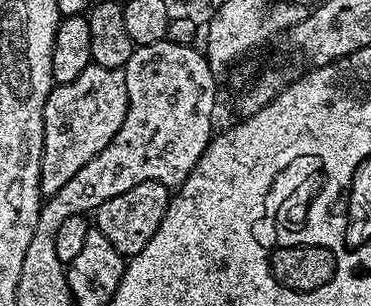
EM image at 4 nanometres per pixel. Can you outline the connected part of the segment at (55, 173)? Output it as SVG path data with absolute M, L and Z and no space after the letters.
M86 67L76 81L57 84L50 91L48 101L44 105L44 147L42 149L42 176L40 185L42 186L43 196L49 197L60 193L64 186L75 173L80 173L112 137L120 129L120 125L126 116L128 109L128 89L126 88L126 72L123 68L108 69L107 67Z

